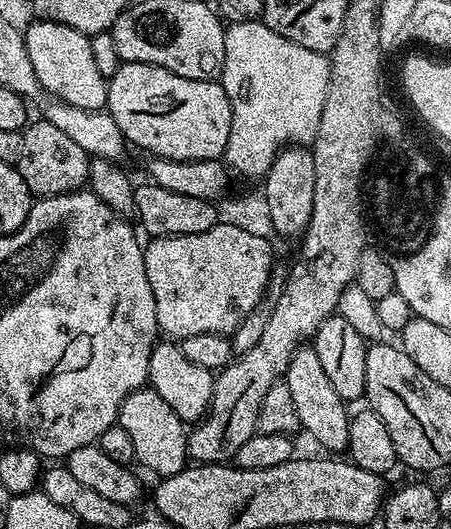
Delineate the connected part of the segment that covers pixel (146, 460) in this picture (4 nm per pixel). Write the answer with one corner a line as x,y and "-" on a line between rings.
152,387
137,389
121,404
121,410
117,416
117,424
131,435
131,447
136,464
143,468
158,473
158,478
164,479
183,471
190,460
189,433
186,422
171,411
171,407

